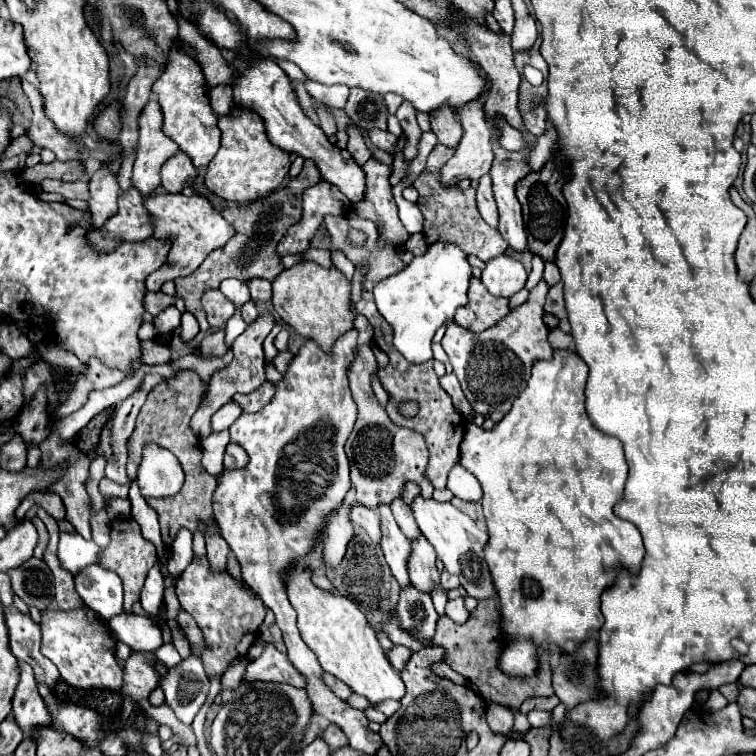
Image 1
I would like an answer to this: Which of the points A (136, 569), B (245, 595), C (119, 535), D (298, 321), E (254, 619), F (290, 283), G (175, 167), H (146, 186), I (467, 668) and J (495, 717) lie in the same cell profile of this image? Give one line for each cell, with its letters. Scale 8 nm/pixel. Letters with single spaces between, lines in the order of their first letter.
A C
B E
D F
G
H
I
J

